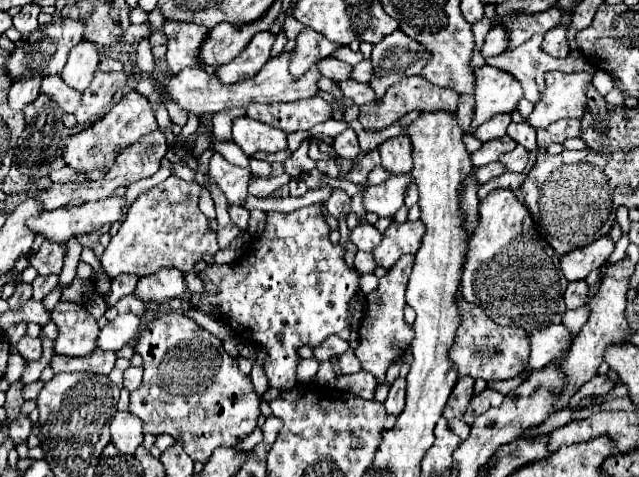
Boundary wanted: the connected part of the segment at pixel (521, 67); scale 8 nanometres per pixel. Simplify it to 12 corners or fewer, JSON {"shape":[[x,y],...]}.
{"shape":[[542,34],[518,48],[486,58],[520,82],[524,98],[536,102],[546,72],[590,76],[598,72],[582,56],[562,60],[542,54]]}

